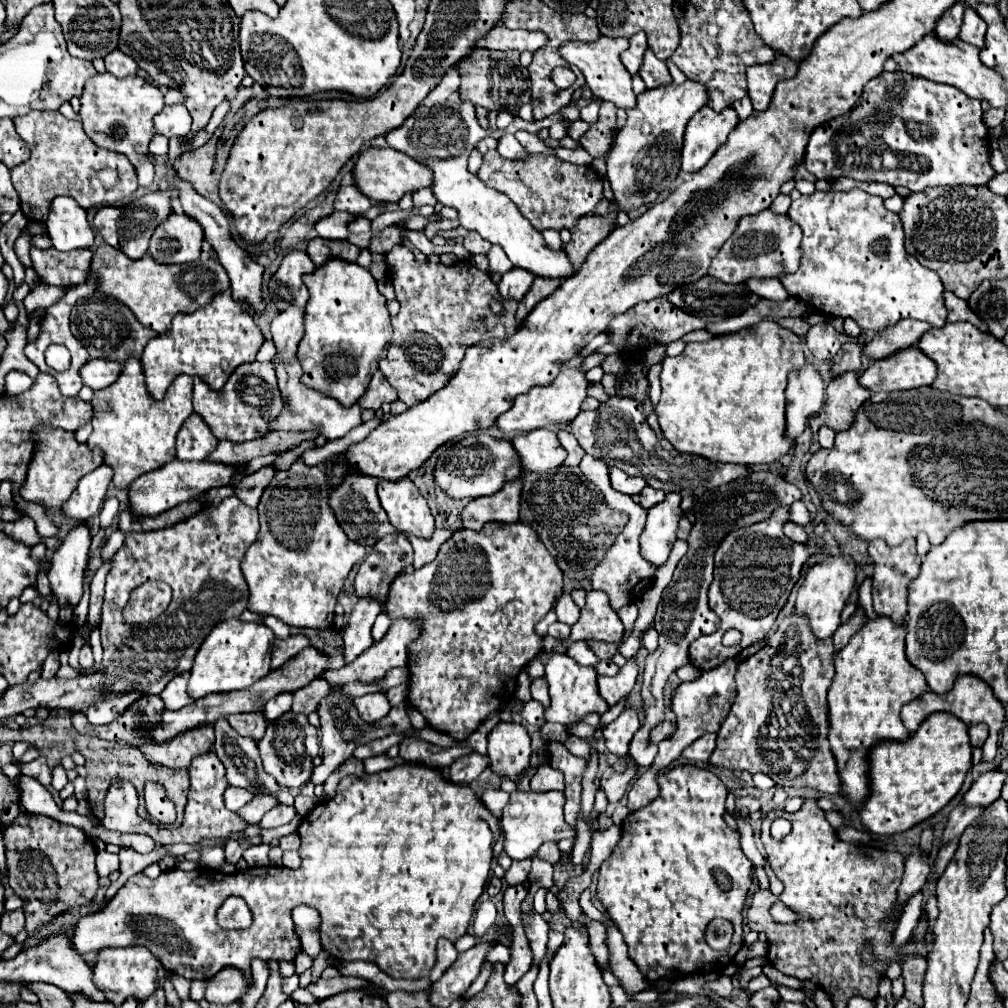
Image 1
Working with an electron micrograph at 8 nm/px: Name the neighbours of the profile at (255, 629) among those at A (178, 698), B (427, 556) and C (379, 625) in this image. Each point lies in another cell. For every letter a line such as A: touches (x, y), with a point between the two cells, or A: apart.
A: touches (186, 687)
B: apart
C: apart

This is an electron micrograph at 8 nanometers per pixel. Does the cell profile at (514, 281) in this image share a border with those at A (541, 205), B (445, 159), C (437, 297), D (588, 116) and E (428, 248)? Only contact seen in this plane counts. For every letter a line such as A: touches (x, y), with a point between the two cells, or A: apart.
A: apart
B: touches (525, 269)
C: touches (498, 292)
D: apart
E: apart

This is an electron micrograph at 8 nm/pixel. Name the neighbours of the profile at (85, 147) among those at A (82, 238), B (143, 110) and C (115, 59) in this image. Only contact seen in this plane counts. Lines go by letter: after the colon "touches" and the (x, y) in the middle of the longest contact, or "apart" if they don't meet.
A: touches (64, 195)
B: touches (109, 150)
C: apart

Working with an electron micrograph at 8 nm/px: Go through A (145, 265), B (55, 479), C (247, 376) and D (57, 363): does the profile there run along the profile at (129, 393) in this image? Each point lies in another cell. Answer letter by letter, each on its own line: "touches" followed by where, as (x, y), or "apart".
A: apart
B: touches (99, 449)
C: touches (192, 394)
D: apart

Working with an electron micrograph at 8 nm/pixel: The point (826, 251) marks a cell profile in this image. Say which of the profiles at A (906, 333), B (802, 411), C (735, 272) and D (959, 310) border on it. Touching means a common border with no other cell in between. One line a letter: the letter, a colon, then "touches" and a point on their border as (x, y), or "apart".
A: touches (904, 319)
B: apart
C: touches (800, 245)
D: touches (945, 306)

